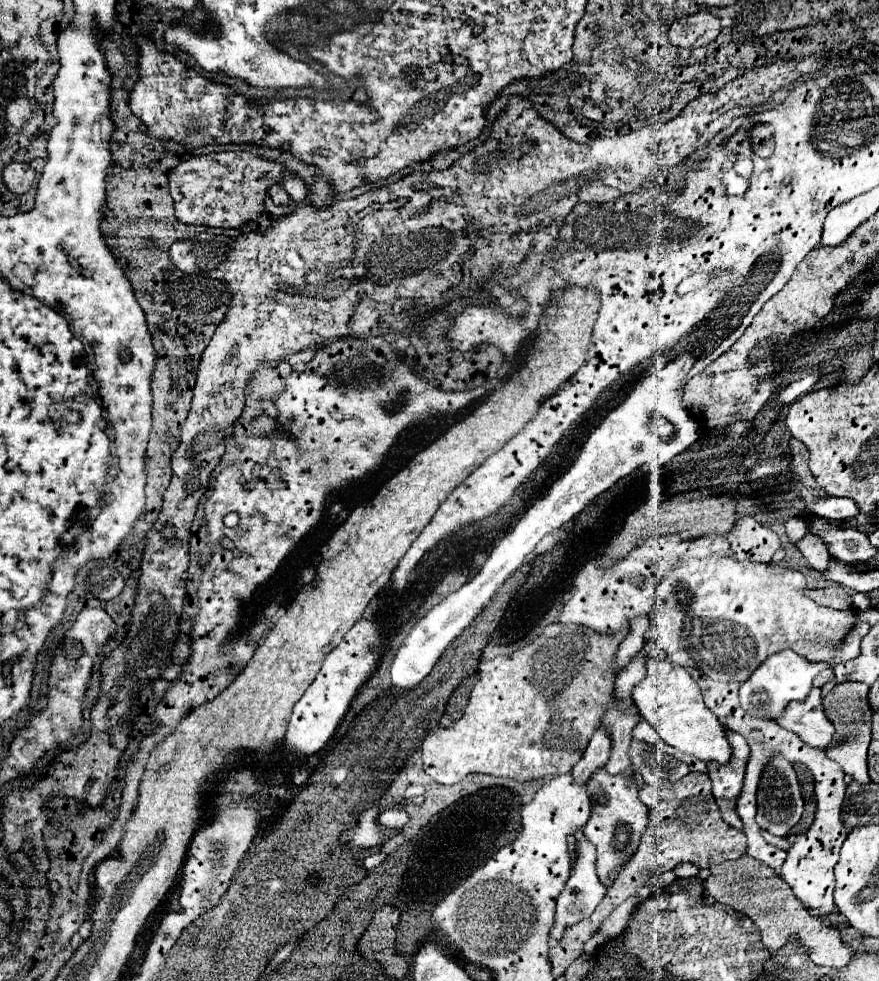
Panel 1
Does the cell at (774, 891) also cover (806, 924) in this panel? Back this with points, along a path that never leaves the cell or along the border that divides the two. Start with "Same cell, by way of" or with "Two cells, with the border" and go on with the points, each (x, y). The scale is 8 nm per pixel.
Same cell, by way of (782, 915)

